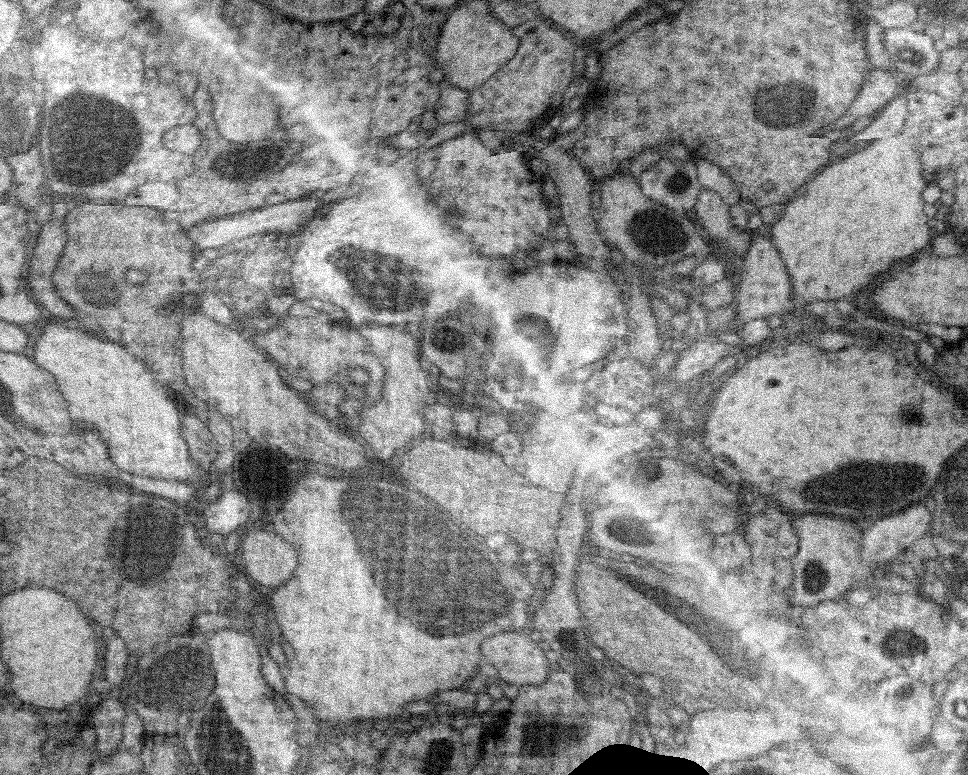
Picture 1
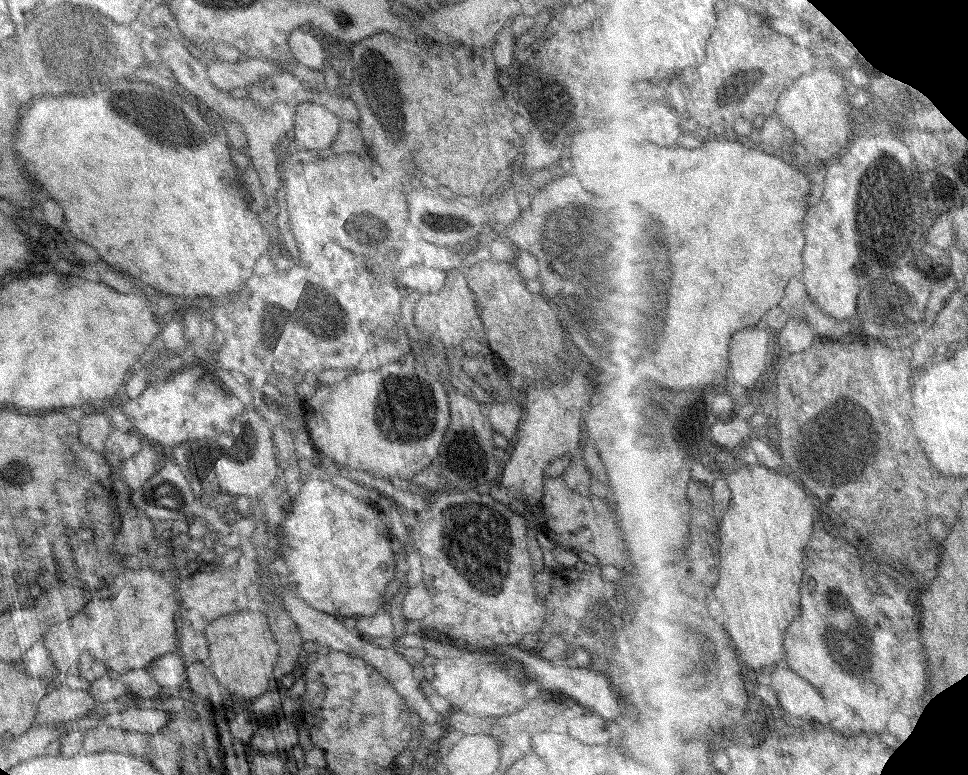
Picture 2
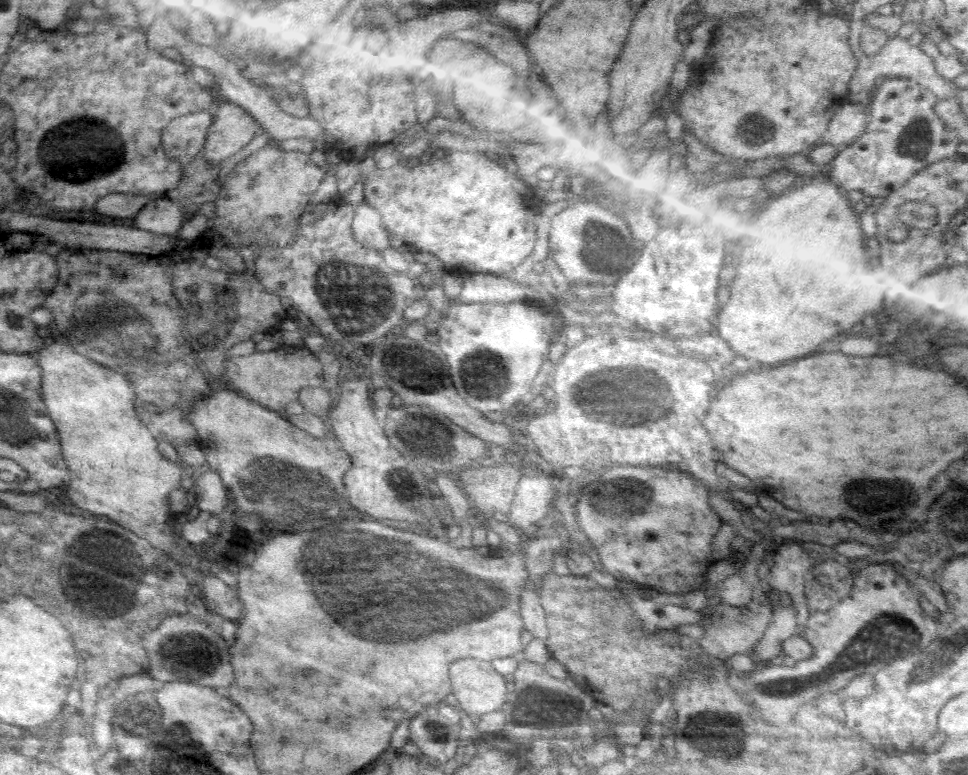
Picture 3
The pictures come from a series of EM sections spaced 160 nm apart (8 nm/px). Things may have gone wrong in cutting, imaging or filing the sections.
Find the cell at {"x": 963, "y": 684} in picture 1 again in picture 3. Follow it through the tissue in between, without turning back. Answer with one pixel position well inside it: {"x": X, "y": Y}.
{"x": 965, "y": 715}

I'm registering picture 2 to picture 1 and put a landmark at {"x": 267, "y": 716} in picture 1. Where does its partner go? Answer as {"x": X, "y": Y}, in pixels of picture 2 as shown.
{"x": 831, "y": 227}

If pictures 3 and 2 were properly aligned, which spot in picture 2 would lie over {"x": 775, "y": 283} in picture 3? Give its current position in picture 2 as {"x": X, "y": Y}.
{"x": 100, "y": 347}

